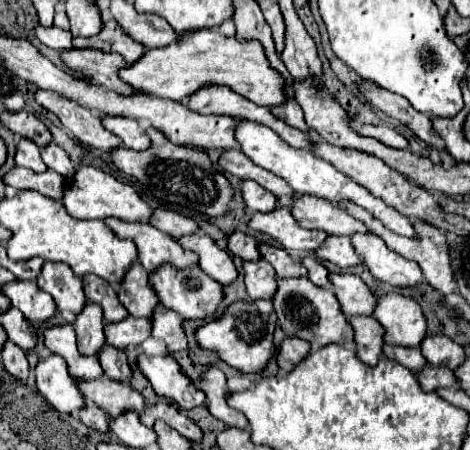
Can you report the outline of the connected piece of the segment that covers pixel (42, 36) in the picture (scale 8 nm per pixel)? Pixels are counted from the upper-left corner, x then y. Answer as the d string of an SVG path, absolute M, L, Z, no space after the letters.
M37 26L35 28L35 36L39 42L43 42L45 46L57 50L57 52L63 52L63 50L73 50L73 36L71 32L65 32L65 30L59 30L59 28L43 28L43 26Z

